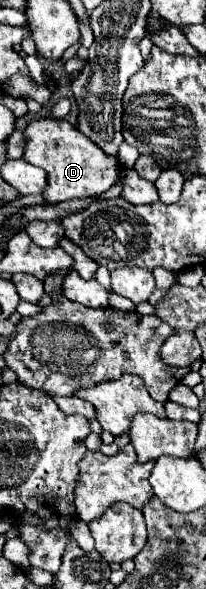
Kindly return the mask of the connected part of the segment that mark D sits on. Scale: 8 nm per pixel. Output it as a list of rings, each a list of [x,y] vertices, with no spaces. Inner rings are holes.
[[[34,118],[28,122],[24,130],[24,160],[40,166],[48,174],[48,182],[44,188],[44,198],[52,204],[72,200],[72,198],[88,198],[100,196],[110,186],[116,184],[118,178],[118,160],[106,156],[90,138],[80,134],[74,124],[60,118]]]

